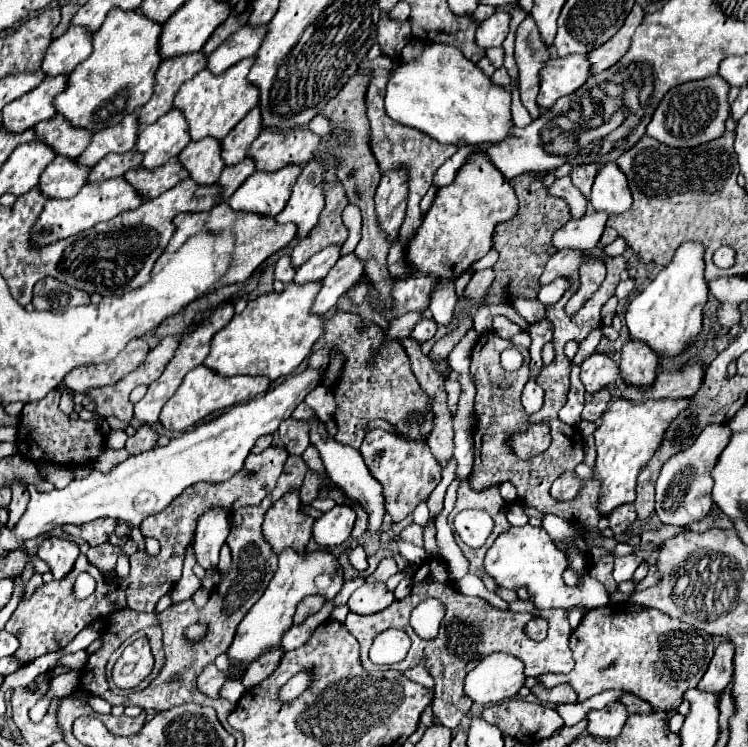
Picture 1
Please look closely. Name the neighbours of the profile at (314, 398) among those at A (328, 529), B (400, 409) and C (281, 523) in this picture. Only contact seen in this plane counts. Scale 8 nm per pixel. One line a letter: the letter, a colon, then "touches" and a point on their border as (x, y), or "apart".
A: apart
B: touches (335, 403)
C: apart

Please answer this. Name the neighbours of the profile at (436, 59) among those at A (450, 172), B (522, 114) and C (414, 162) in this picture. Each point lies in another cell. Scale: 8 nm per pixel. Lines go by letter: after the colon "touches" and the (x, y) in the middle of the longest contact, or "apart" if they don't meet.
A: touches (467, 144)
B: touches (511, 109)
C: touches (408, 125)

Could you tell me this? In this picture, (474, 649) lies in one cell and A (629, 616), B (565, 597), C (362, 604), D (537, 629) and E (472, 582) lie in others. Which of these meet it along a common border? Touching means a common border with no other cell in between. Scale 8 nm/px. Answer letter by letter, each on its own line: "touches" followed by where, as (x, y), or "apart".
A: touches (572, 658)
B: touches (553, 608)
C: touches (372, 613)
D: touches (532, 636)
E: touches (479, 597)

